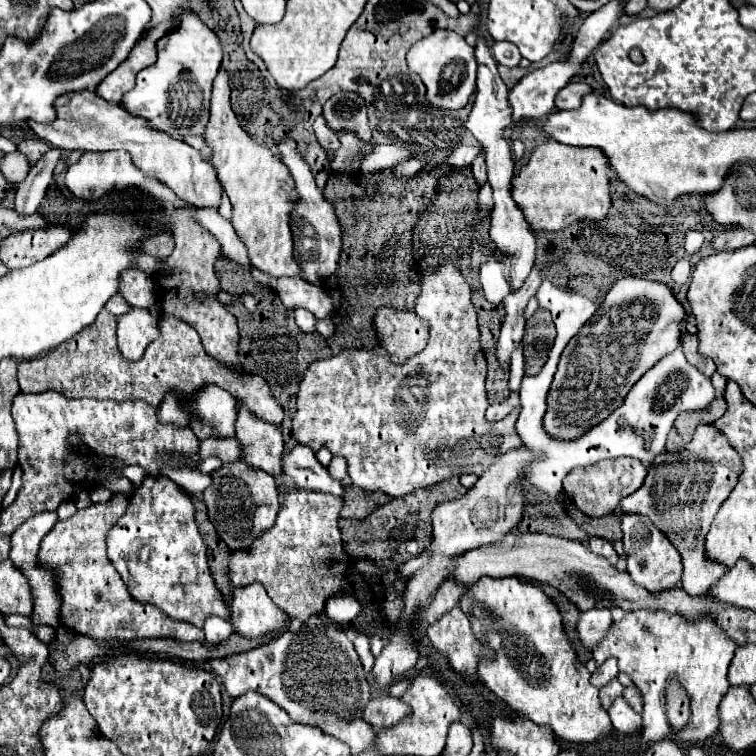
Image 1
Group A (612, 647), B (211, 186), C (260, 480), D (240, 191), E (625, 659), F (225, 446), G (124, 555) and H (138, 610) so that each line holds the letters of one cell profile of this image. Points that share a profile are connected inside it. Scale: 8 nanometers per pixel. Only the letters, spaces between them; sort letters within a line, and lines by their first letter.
A E
B
C
D
F
G
H

